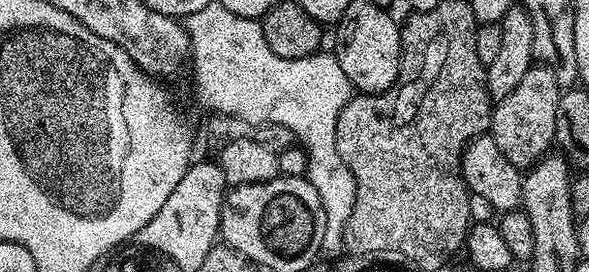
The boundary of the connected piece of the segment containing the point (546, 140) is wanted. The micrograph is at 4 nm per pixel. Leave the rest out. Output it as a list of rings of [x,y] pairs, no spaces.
[[[533,65],[510,95],[496,100],[490,112],[489,136],[495,139],[495,145],[512,165],[520,169],[530,168],[550,150],[548,147],[555,129],[559,127],[557,107],[560,94],[561,86],[554,73],[545,66]]]

